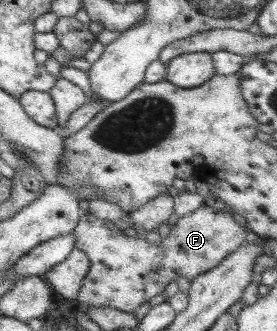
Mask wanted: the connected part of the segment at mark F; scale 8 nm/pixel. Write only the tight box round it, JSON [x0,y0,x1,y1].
[74,203,245,315]

